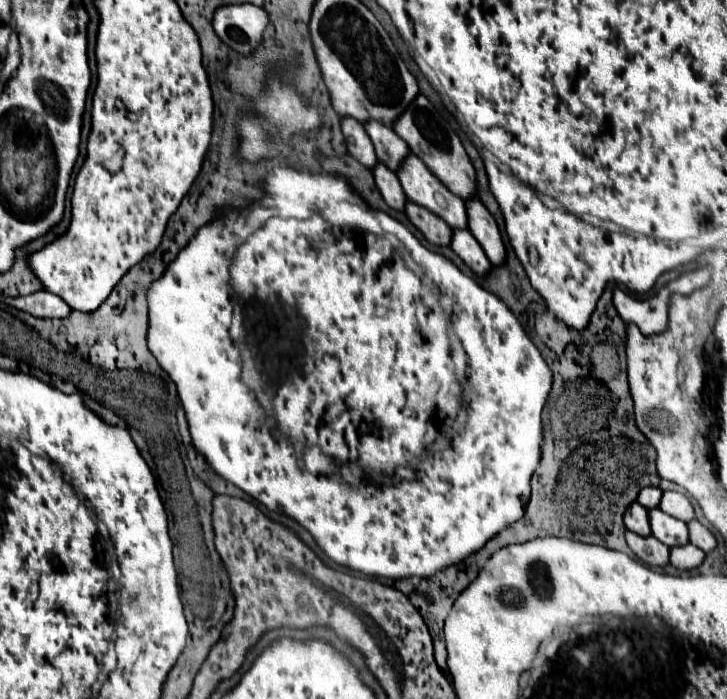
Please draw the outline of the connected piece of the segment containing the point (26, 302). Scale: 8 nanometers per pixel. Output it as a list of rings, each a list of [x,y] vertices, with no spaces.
[[[48,290],[20,296],[18,300],[12,300],[12,306],[18,306],[22,312],[28,312],[36,318],[66,318],[70,314],[68,304]]]

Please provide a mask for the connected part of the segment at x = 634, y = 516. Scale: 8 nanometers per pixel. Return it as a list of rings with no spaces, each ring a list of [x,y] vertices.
[[[634,502],[626,514],[624,514],[624,524],[630,532],[638,534],[638,536],[650,536],[650,522],[648,522],[648,510],[644,506],[640,506],[638,502]]]

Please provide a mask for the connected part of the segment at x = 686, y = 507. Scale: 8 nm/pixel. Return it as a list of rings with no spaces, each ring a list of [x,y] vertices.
[[[664,492],[662,502],[660,502],[658,508],[662,512],[682,520],[682,522],[690,522],[694,518],[694,508],[692,508],[690,500],[680,492]]]

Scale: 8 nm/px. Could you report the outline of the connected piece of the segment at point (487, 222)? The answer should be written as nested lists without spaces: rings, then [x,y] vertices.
[[[478,198],[466,202],[466,208],[468,208],[468,224],[472,236],[480,242],[492,266],[500,266],[500,262],[504,262],[504,242],[498,224],[494,222],[492,214],[482,206]]]

